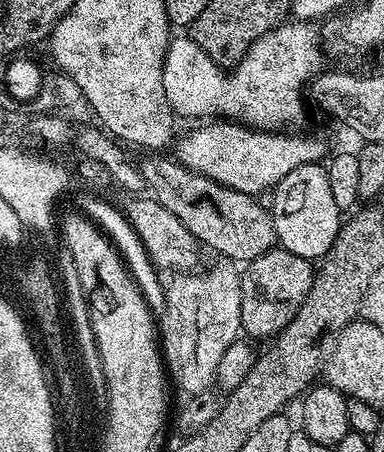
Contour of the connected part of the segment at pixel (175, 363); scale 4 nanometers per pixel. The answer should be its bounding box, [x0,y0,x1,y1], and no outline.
[160,260,242,396]

